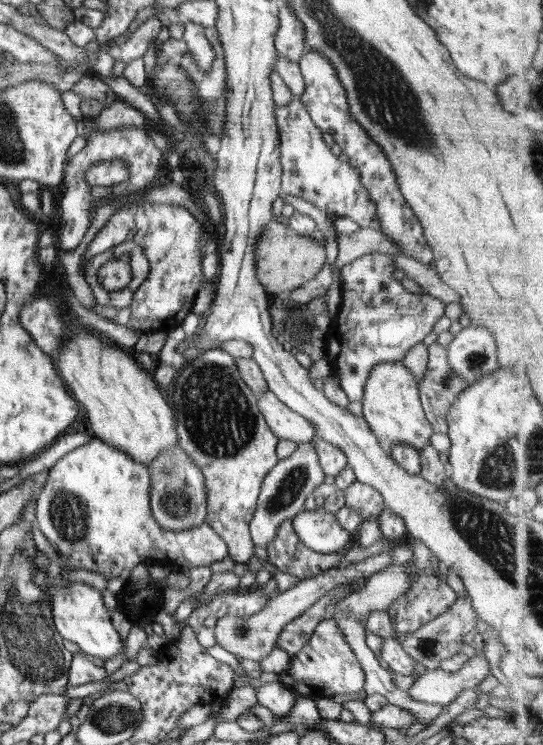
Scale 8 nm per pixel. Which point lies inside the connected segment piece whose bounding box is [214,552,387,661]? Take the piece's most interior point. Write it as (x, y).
(254, 637)

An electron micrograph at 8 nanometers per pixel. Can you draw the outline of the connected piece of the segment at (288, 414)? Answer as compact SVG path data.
M271 391L264 392L257 398L258 410L264 415L270 431L279 440L300 444L310 443L316 437L315 428L312 428L308 420L282 404Z

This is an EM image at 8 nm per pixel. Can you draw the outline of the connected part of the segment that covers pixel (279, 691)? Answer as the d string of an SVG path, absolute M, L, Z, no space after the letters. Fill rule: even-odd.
M253 680L251 689L254 702L269 708L275 716L292 710L293 692L280 681L268 681L258 685L258 680Z

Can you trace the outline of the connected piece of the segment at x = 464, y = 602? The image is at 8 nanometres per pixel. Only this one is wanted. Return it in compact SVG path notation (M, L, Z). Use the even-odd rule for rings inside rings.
M457 594L455 603L439 617L436 617L430 623L422 625L414 632L404 634L395 632L395 637L408 656L415 659L417 663L423 664L426 669L435 669L441 666L442 660L450 658L461 651L464 644L464 641L462 641L464 635L468 634L479 622L477 612L471 605L469 594L463 596Z

